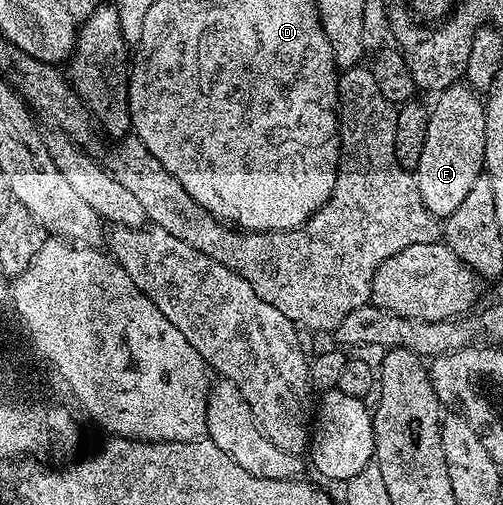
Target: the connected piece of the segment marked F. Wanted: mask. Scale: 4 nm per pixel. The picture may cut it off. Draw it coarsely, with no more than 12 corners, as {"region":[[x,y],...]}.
{"region":[[463,85],[432,104],[415,194],[444,221],[479,183],[485,108]]}

